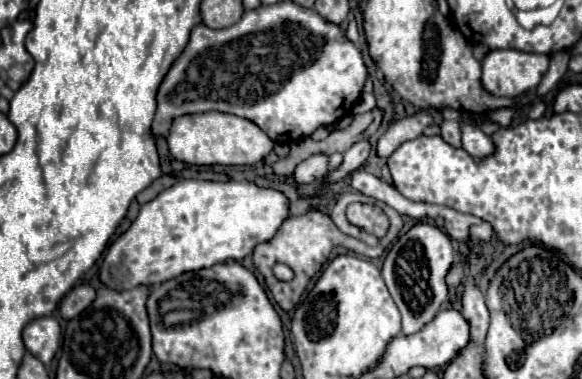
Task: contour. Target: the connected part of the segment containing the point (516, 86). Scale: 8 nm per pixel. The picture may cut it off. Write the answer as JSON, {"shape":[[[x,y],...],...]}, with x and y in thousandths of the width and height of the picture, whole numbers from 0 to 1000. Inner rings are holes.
{"shape":[[[854,129],[840,135],[837,150],[830,156],[830,198],[826,198],[826,224],[837,245],[851,256],[895,256],[909,240],[919,240],[923,224],[930,219],[936,187],[943,177],[943,150],[940,145],[923,145],[923,140],[899,140],[885,129]]]}

